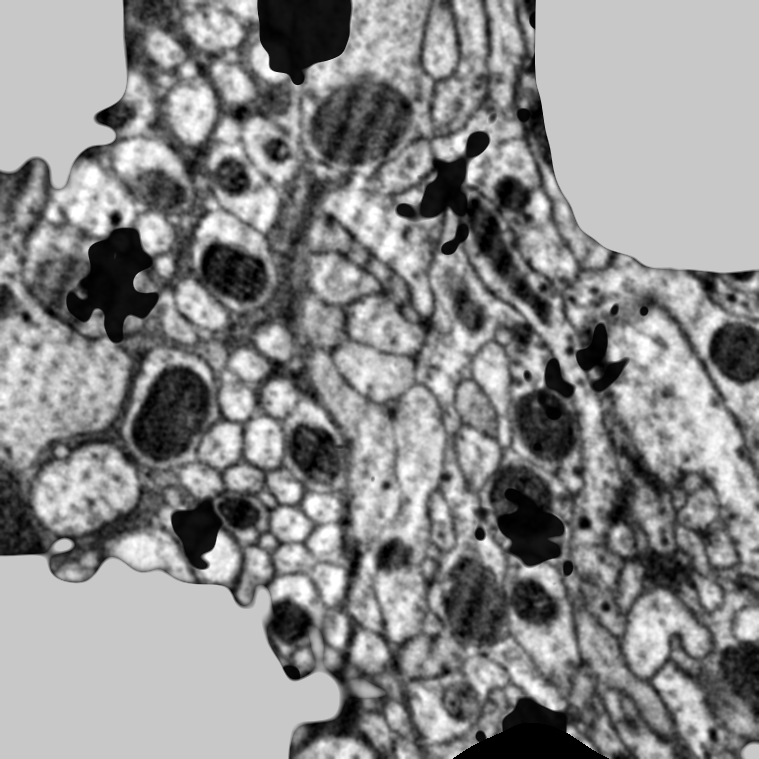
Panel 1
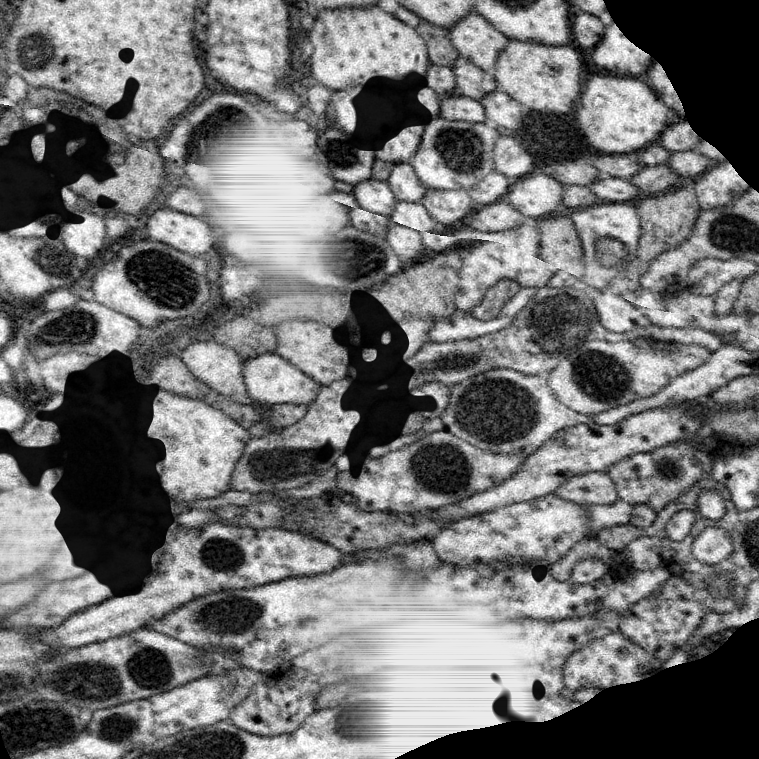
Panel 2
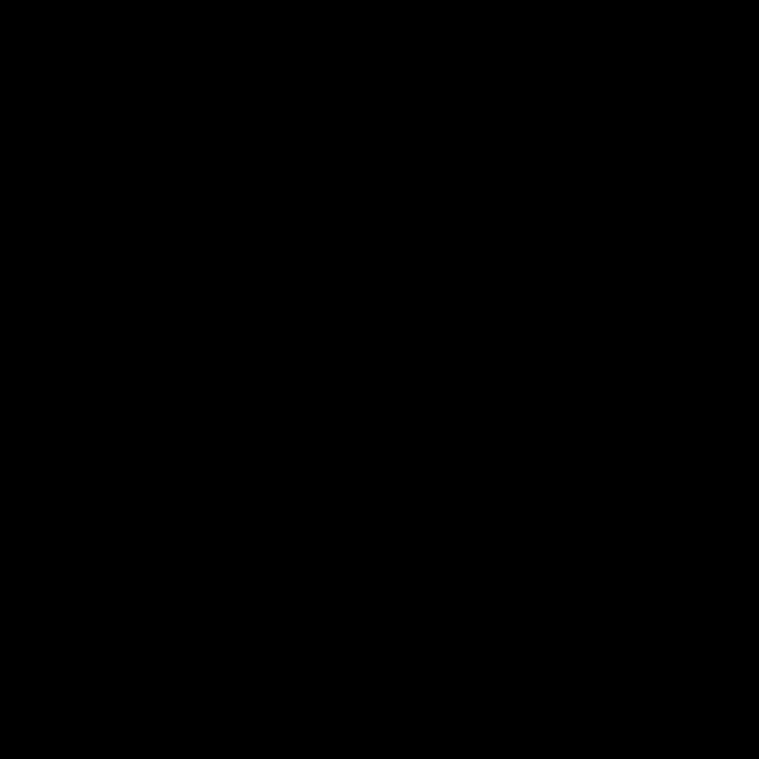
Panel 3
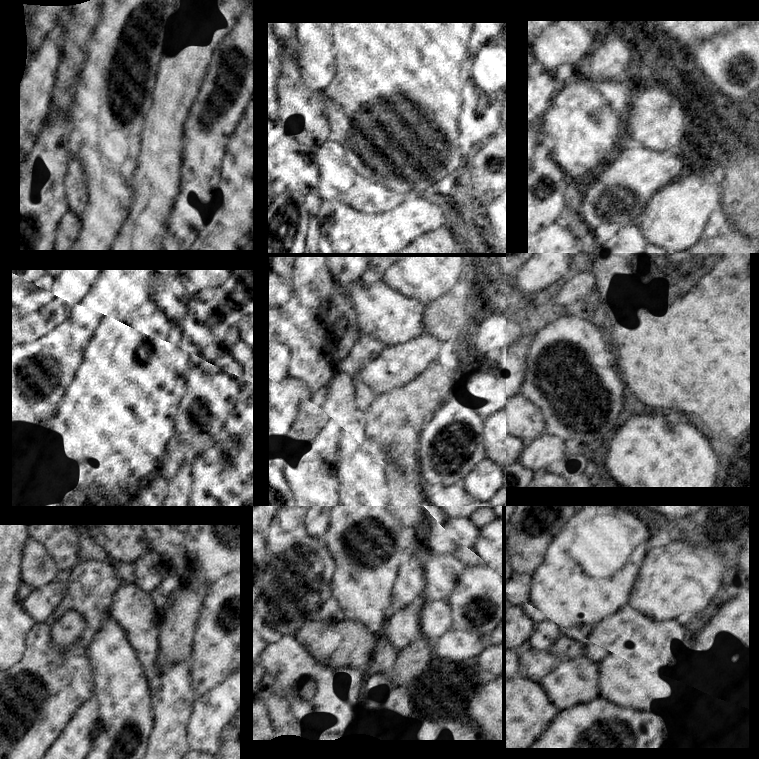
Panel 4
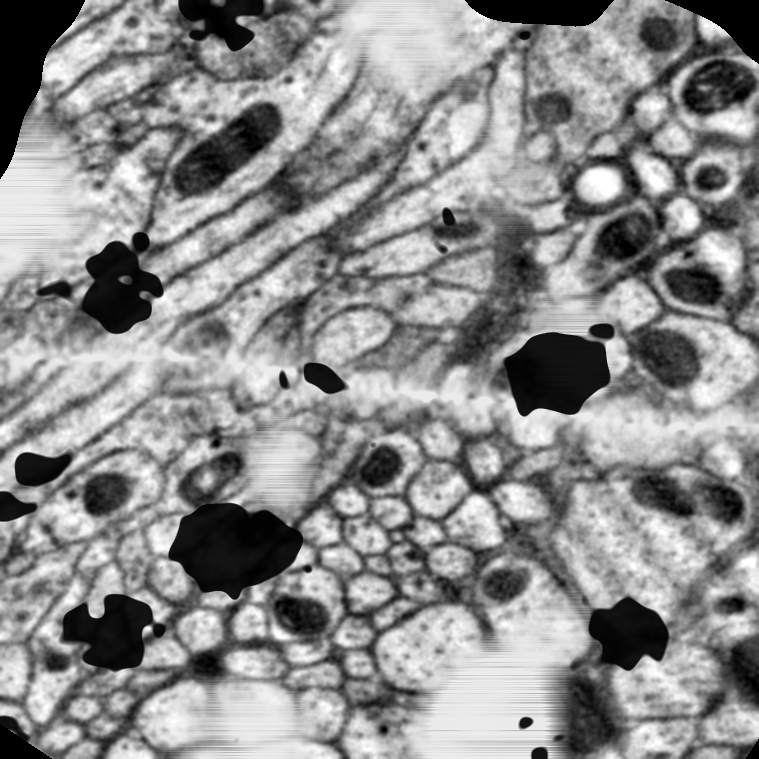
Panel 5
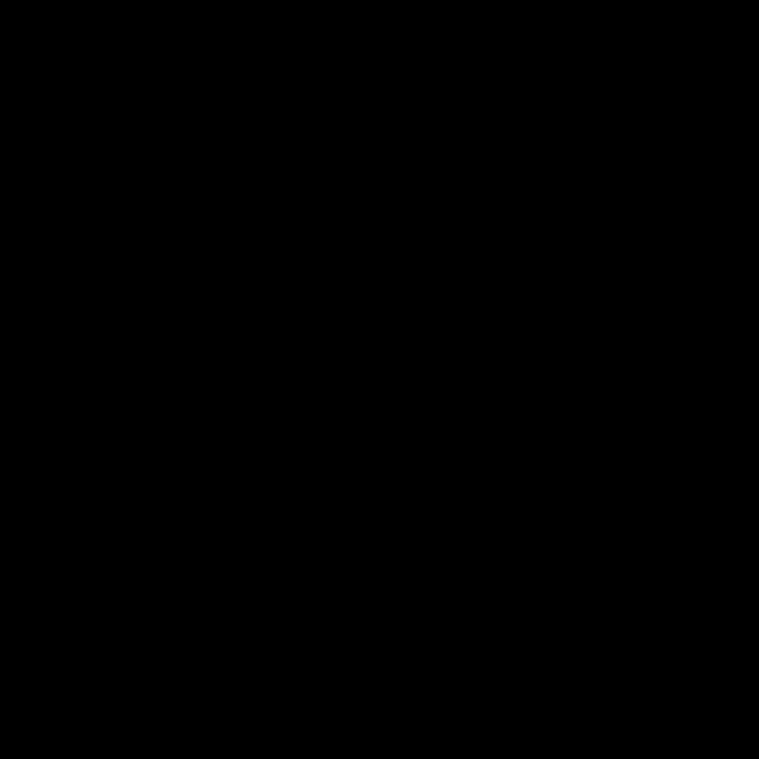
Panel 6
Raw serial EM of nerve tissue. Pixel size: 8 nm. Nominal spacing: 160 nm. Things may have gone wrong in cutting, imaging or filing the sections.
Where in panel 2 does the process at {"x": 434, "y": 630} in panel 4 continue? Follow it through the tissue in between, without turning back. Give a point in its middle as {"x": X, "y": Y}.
{"x": 495, "y": 186}

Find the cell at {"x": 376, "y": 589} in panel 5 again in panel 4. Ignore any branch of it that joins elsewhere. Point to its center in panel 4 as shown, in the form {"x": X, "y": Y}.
{"x": 493, "y": 545}

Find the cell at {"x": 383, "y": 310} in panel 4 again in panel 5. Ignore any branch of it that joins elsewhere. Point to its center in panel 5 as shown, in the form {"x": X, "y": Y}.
{"x": 346, "y": 336}

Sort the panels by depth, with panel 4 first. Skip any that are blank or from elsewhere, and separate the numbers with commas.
4, 1, 2, 5

